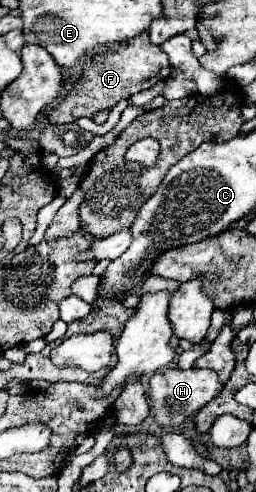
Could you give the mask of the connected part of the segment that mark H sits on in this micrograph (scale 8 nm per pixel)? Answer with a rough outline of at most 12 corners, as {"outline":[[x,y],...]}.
{"outline":[[201,368],[159,372],[149,382],[155,422],[177,426],[221,390]]}

